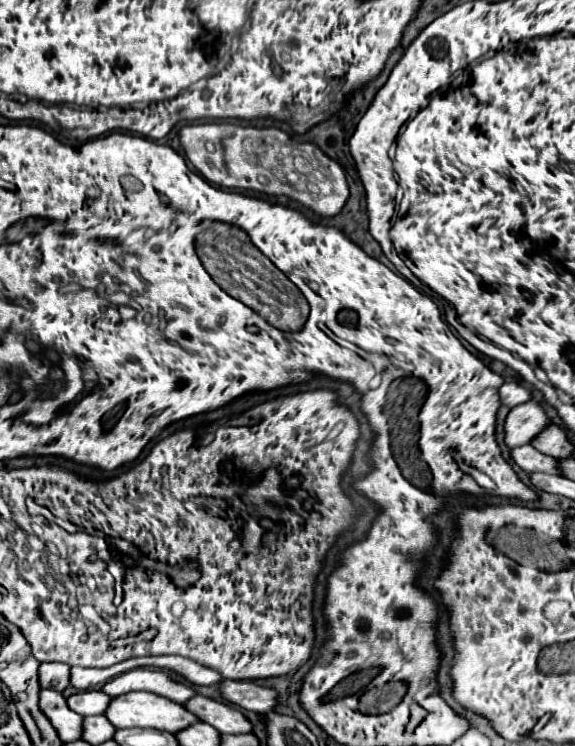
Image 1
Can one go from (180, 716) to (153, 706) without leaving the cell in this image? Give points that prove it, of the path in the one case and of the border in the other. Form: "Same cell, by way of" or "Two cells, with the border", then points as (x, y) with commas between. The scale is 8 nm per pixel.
Same cell, by way of (167, 714)

